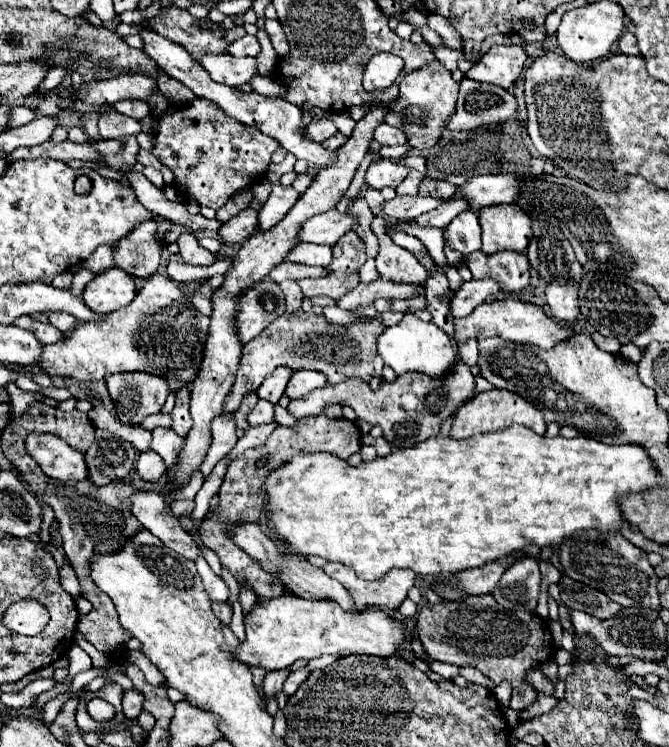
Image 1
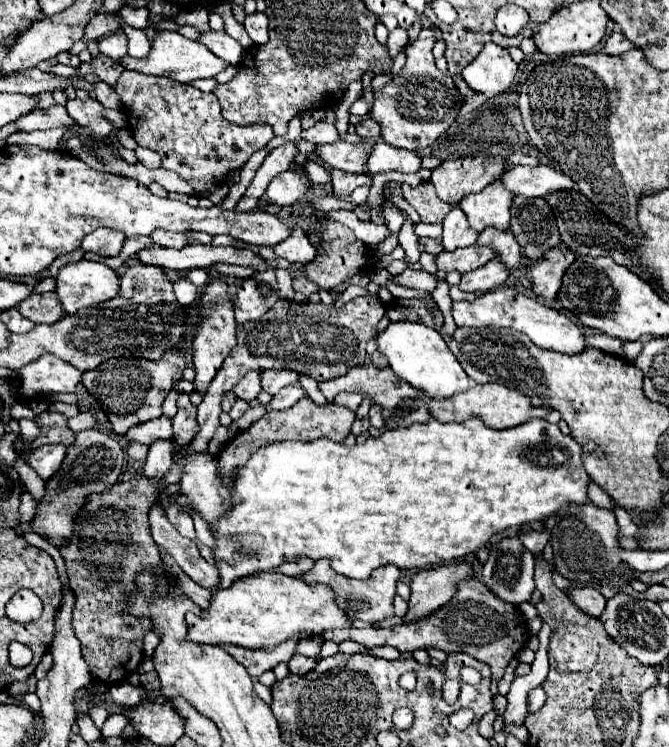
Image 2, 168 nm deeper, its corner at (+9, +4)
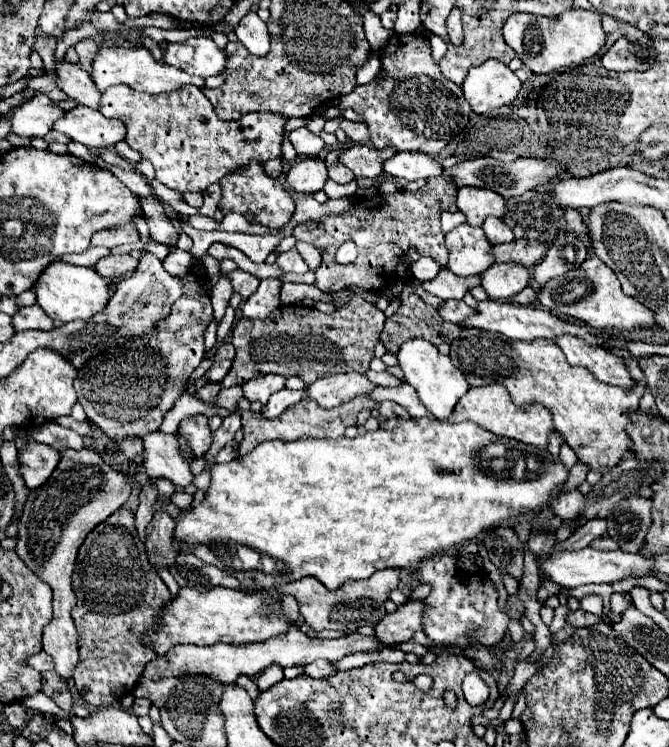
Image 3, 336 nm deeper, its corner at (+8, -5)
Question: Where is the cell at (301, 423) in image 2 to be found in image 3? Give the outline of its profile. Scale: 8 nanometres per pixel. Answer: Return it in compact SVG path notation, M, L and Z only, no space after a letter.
M358 396L346 404L340 404L334 408L322 408L310 398L306 398L298 406L290 406L276 418L264 418L260 412L250 412L250 410L240 412L242 430L244 430L244 440L240 442L240 456L254 450L260 442L272 440L272 438L282 438L282 440L296 440L302 436L310 436L310 438L336 438L338 436L340 438L344 436L344 430L348 426L356 426L356 416L366 406L378 406L378 404L370 396Z

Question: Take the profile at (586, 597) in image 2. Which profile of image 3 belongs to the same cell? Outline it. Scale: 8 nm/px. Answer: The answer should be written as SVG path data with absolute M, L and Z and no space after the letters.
M578 608L578 610L568 610L566 622L568 622L570 626L574 626L574 628L588 628L588 626L592 626L592 624L602 622L602 618L598 618L598 616L594 616L594 614L588 614L588 612L584 612L584 610Z

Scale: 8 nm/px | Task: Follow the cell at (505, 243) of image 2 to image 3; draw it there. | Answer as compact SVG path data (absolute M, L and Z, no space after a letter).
M488 216L482 224L488 240L496 246L496 244L504 244L504 242L512 242L514 240L514 234L512 230L500 220L500 218L494 218L494 216Z

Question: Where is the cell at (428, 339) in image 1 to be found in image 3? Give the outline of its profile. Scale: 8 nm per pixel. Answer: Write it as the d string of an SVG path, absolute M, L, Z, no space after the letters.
M420 338L406 342L396 356L400 360L400 368L406 374L406 382L418 390L418 396L420 396L422 404L426 406L426 410L432 416L436 416L438 420L448 420L458 398L462 394L466 394L466 390L470 388L464 374L450 362L448 356L440 354L436 346L432 346L426 340L420 340Z

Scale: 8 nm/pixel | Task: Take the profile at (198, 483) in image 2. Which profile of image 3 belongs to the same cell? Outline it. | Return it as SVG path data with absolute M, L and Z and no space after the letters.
M152 432L144 440L144 468L150 478L162 476L174 482L176 486L192 484L190 462L186 462L180 454L176 434Z

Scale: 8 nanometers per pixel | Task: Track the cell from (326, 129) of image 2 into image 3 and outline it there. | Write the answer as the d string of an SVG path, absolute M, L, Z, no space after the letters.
M296 128L288 134L290 144L296 148L300 156L316 156L324 148L324 142L320 136L312 134L308 128Z

